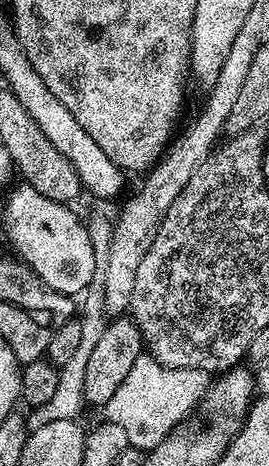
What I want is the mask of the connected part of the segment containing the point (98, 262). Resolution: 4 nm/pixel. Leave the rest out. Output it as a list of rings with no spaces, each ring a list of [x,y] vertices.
[[[94,209],[90,213],[90,218],[85,218],[84,224],[88,231],[88,239],[92,250],[92,277],[89,287],[84,291],[84,296],[80,301],[80,320],[83,325],[81,332],[80,347],[76,347],[76,355],[68,359],[60,367],[60,383],[56,383],[56,391],[48,403],[37,406],[33,410],[34,421],[39,425],[55,421],[56,419],[75,419],[79,416],[78,412],[84,409],[86,405],[86,396],[84,395],[84,371],[88,371],[88,355],[92,355],[92,347],[100,343],[100,335],[104,335],[104,327],[108,320],[108,314],[104,307],[104,291],[101,281],[108,271],[108,247],[112,247],[112,235],[114,234],[114,221],[106,213]]]

